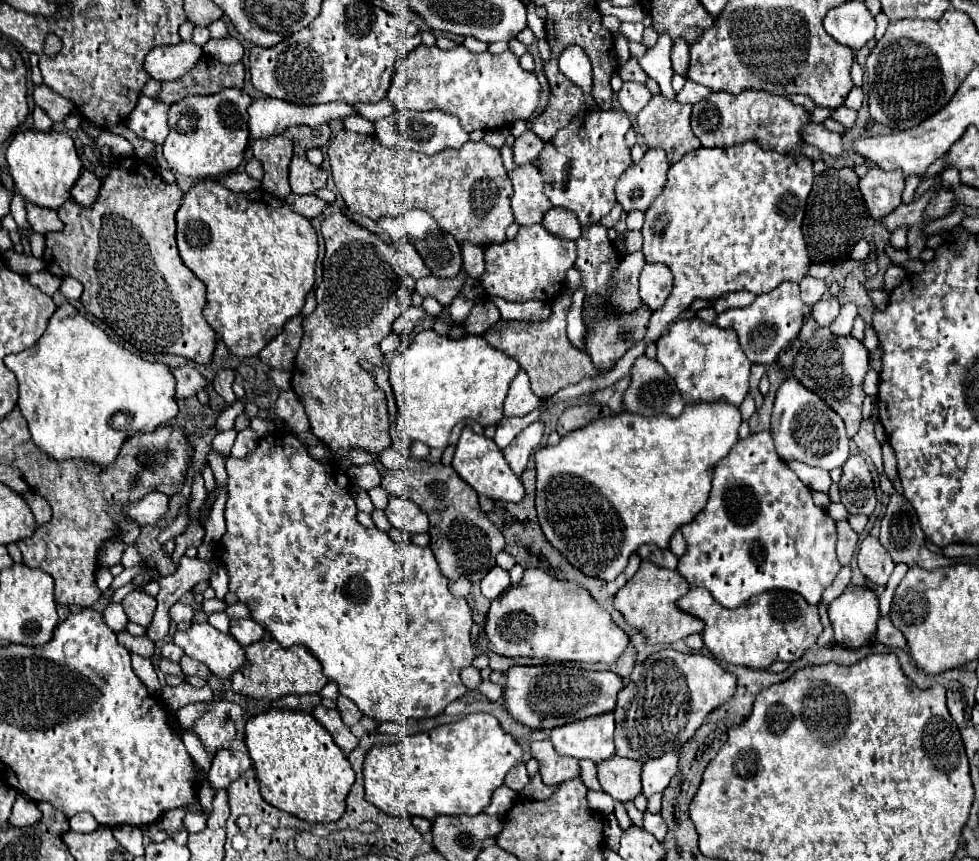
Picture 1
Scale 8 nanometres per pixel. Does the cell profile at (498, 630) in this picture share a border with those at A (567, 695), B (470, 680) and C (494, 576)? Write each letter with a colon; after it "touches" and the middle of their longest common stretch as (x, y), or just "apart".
A: touches (563, 661)
B: apart
C: touches (501, 593)

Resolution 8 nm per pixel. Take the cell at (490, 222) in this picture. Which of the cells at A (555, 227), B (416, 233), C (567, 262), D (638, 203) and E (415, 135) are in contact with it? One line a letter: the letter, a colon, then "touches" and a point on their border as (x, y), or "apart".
A: apart
B: touches (427, 213)
C: touches (497, 243)
D: apart
E: touches (415, 150)

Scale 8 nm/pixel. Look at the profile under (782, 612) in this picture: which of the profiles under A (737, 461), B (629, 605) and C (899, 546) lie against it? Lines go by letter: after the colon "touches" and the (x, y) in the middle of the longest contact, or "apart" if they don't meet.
A: touches (752, 596)
B: touches (689, 613)
C: apart

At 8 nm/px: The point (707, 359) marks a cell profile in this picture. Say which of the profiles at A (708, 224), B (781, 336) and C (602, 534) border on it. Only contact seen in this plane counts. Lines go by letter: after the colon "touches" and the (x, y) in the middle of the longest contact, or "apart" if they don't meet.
A: touches (667, 328)
B: touches (738, 341)
C: touches (714, 403)

